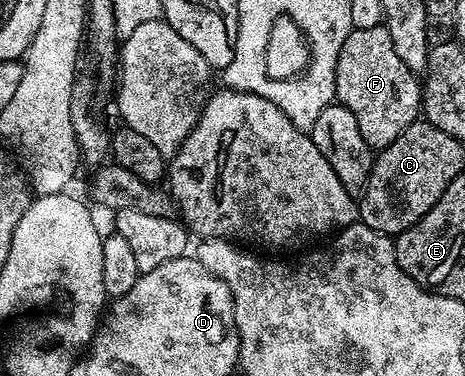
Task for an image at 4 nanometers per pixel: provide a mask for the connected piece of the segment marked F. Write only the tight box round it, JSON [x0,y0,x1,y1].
[335,26,421,150]

